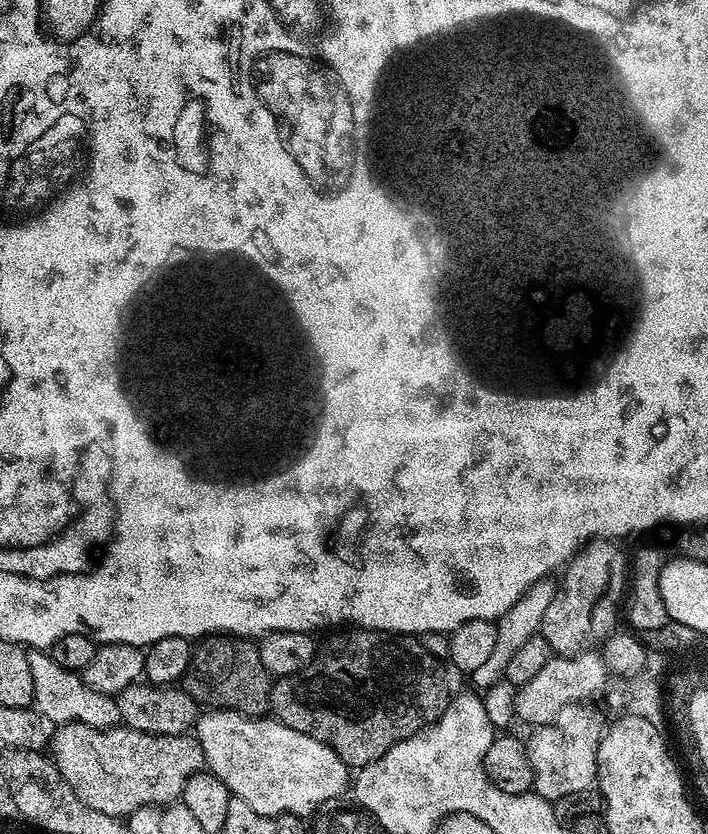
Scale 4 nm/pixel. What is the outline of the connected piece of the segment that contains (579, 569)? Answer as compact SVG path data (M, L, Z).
M597 538L583 553L568 562L566 568L571 572L570 578L557 587L554 602L550 602L550 610L546 610L540 627L540 635L544 636L556 656L578 656L603 645L604 641L617 631L616 619L619 616L621 619L622 605L626 600L626 564L624 568L624 556L620 553L620 546L619 543Z

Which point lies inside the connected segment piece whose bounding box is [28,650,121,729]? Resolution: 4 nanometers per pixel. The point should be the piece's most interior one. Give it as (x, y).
(60, 696)

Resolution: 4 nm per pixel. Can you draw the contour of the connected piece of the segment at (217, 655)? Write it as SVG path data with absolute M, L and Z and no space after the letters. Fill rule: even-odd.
M217 634L214 636L203 637L202 642L195 645L192 653L192 664L185 670L184 679L182 681L182 687L185 692L188 692L196 699L197 704L203 706L208 710L227 710L229 712L241 712L244 716L251 716L253 718L260 718L269 711L272 702L272 686L274 680L273 677L268 675L266 666L262 666L262 658L260 657L260 649L251 639L248 638L233 638L227 634Z

